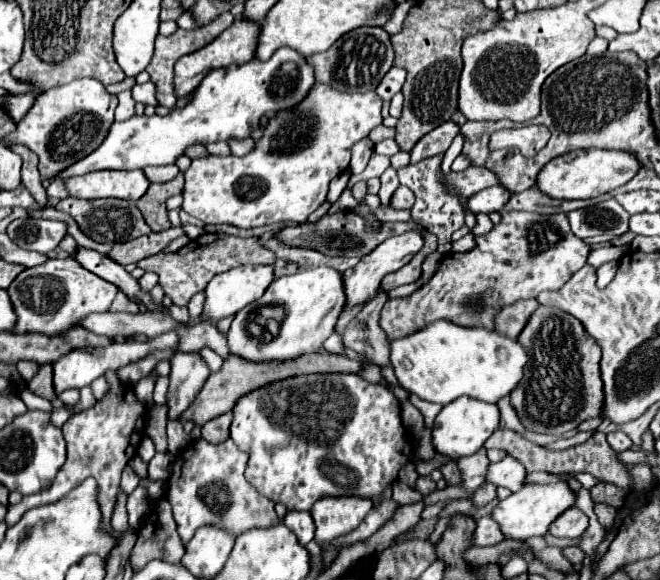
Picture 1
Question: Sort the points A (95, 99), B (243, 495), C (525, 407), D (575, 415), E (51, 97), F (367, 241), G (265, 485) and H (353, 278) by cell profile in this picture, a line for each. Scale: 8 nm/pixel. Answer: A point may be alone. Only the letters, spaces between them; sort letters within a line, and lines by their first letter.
A E
B
C D
F
G
H

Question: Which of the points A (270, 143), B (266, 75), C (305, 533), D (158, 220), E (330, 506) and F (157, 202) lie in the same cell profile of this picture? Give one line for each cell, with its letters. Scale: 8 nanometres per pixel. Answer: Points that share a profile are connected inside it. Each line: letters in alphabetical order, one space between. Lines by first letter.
A
B
C
D F
E

